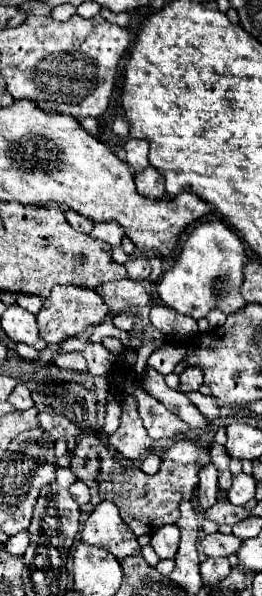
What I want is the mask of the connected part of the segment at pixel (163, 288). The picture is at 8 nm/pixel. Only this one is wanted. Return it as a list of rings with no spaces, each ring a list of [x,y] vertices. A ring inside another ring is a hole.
[[[207,221],[191,229],[179,259],[161,277],[157,289],[161,299],[181,315],[201,319],[211,309],[221,309],[225,315],[231,315],[245,307],[241,295],[243,265],[245,249],[241,239],[223,221]]]

